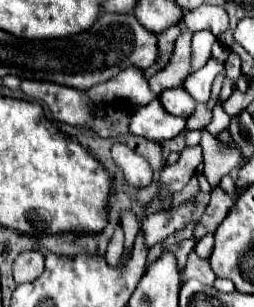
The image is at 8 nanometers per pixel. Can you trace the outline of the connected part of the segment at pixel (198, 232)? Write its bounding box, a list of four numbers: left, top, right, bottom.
[194,186,236,242]

